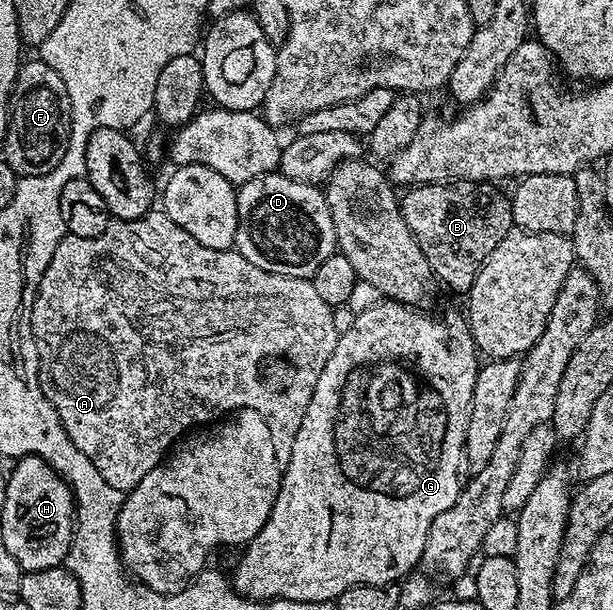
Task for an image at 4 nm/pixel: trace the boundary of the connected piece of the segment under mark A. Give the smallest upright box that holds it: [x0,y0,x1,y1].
[31,212,340,491]

